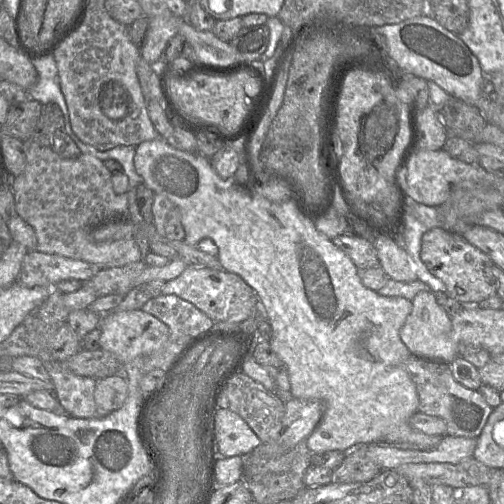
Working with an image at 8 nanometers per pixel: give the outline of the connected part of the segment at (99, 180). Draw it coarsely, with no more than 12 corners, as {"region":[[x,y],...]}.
{"region":[[23,142],[11,189],[37,251],[101,269],[144,261],[103,161]]}

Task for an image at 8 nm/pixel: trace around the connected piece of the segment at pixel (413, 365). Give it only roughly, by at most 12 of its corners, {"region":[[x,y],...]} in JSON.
{"region":[[411,355],[418,411],[477,438],[493,409],[450,364]]}

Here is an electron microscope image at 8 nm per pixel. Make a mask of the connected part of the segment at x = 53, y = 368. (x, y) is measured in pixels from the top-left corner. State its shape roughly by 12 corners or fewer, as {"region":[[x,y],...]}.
{"region":[[43,362],[66,415],[101,418],[94,400],[97,380],[60,362]]}

